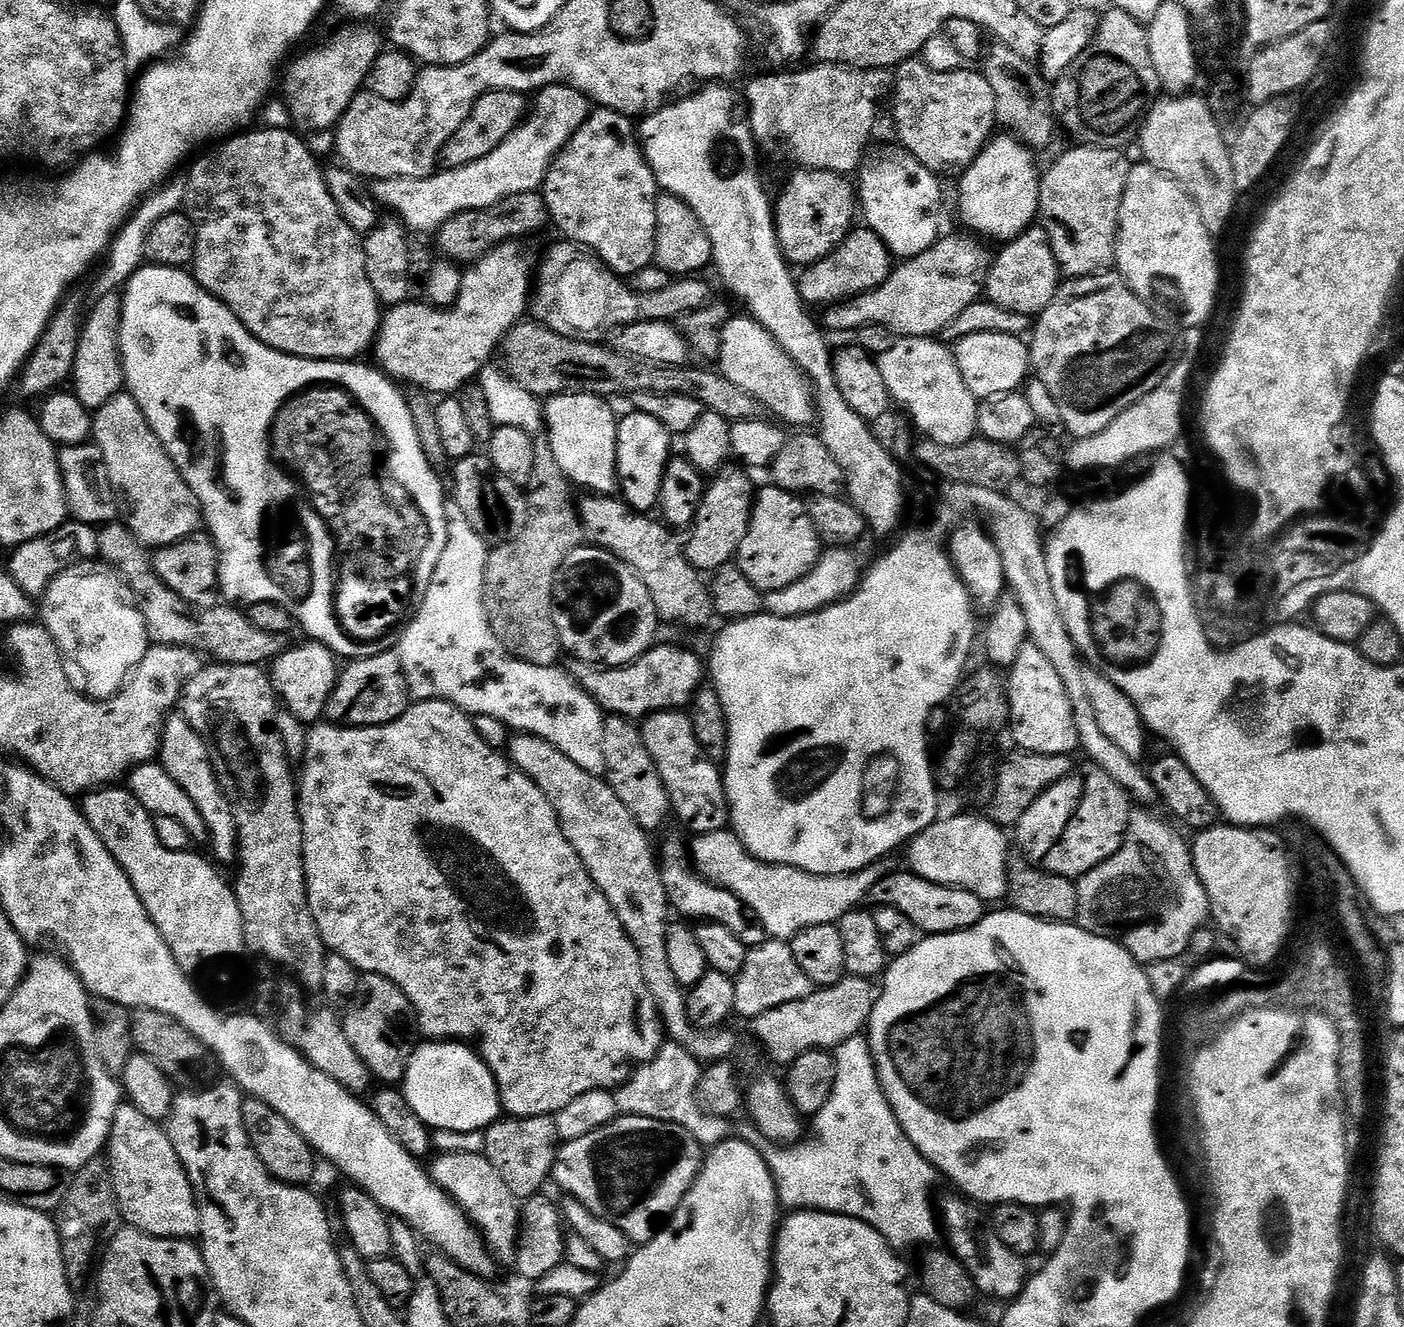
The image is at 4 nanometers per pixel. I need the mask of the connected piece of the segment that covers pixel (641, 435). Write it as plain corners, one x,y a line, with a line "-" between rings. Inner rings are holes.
635,410
629,413
625,420
623,417
619,421
616,430
618,488
621,493
624,491
624,503
630,505
635,512
648,514
657,507
664,471
673,455
674,437
666,430
666,426
662,426
662,422
658,422
658,418
650,418
650,414
642,414

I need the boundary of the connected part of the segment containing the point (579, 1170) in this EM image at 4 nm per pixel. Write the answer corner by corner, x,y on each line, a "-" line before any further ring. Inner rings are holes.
620,1116
602,1130
594,1130
594,1134
561,1143
551,1179
554,1184
556,1180
565,1197
582,1202
590,1214
622,1230
633,1245
643,1246
649,1244
665,1221
676,1213
682,1198
686,1198
698,1178
705,1155
705,1149
682,1126
654,1118

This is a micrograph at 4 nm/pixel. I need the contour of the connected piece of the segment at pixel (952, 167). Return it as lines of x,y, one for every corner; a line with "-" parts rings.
920,58
905,60
894,75
896,101
892,104
892,120
896,123
898,144
936,177
963,176
997,131
994,86
986,82
983,71
938,73

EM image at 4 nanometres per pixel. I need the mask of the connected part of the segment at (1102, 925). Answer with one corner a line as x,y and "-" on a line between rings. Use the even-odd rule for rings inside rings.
1134,810
1122,846
1113,856
1106,858
1106,862
1079,877
1076,886
1078,910
1075,923
1090,934
1121,944
1142,966
1185,955
1190,938
1194,938
1199,928
1205,927
1210,920
1208,895
1196,873
1189,841
1184,841
1175,832
1177,829
1161,816
1155,816
1152,810

